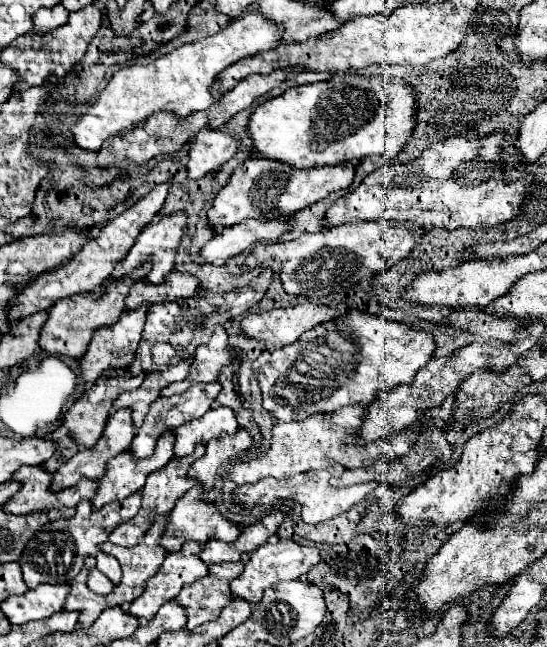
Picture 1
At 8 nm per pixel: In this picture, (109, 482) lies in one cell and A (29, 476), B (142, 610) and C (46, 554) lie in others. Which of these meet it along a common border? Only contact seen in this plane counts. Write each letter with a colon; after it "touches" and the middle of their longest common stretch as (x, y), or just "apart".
A: touches (96, 490)
B: apart
C: touches (111, 502)

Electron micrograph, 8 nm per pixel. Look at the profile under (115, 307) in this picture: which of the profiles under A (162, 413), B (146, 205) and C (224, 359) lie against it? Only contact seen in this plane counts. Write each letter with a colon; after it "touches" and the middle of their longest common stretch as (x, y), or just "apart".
A: apart
B: touches (79, 293)
C: apart

